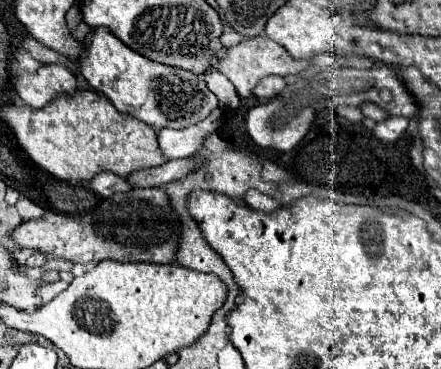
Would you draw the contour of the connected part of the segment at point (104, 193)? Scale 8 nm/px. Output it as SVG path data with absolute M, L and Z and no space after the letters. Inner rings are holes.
M103 172L103 174L97 174L93 180L87 182L89 190L93 190L95 194L99 194L101 198L109 198L111 194L115 192L121 192L121 190L129 190L129 184L125 182L125 178L121 176L115 176L111 172Z

